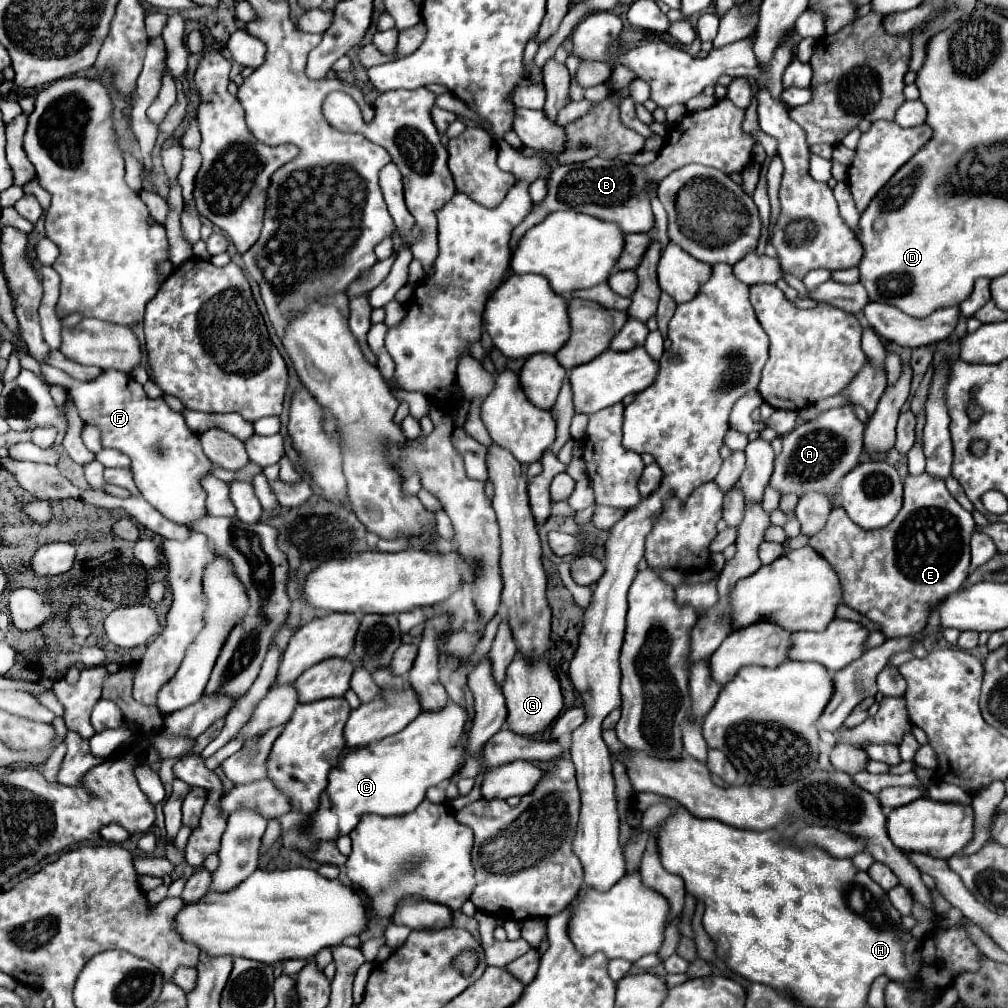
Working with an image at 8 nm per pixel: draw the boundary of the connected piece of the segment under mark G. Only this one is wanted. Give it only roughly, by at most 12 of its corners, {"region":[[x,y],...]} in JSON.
{"region":[[515,655],[503,695],[517,735],[543,733],[563,695],[545,659]]}

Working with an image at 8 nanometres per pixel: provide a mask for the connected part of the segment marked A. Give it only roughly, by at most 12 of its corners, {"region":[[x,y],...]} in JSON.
{"region":[[851,405],[783,437],[771,485],[831,495],[859,463]]}

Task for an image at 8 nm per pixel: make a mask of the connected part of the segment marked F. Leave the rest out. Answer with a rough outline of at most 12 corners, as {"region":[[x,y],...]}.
{"region":[[127,373],[59,379],[103,447],[131,459],[145,501],[187,525],[213,463],[183,415]]}

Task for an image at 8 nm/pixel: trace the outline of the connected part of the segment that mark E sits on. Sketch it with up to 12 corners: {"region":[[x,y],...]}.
{"region":[[927,473],[883,529],[835,507],[809,545],[843,603],[915,635],[969,577],[975,521]]}

